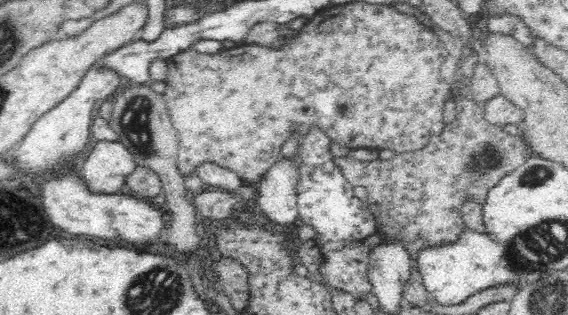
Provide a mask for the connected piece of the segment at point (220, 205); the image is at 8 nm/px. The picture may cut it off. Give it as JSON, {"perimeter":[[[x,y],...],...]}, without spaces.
{"perimeter":[[[243,183],[237,192],[226,192],[219,189],[203,189],[196,193],[194,207],[210,220],[225,221],[231,218],[233,206],[238,201],[250,199],[254,196],[256,187]]]}

